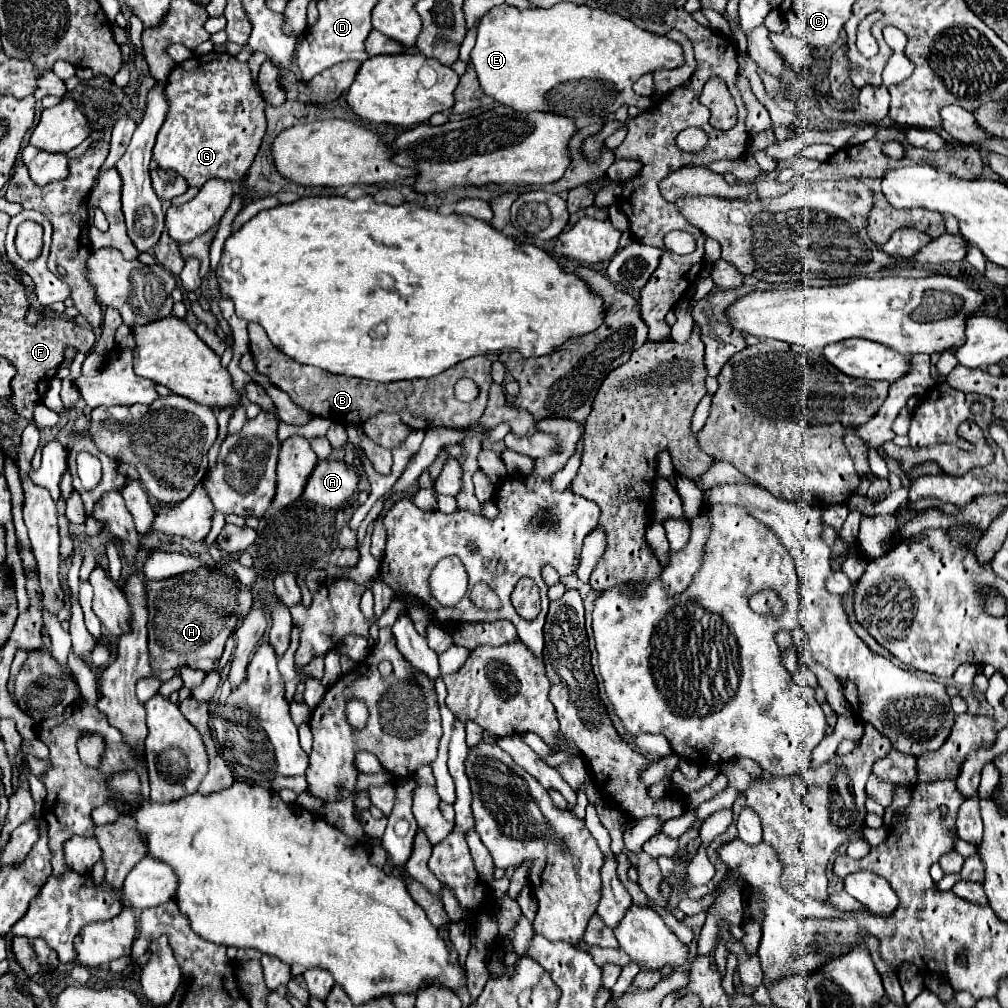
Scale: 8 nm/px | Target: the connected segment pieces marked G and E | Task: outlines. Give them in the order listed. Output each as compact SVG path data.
M213 50L209 54L195 54L171 70L165 92L169 94L171 110L169 118L165 118L165 126L161 126L157 134L157 144L153 148L155 162L161 168L179 172L195 188L203 188L203 184L213 178L229 182L243 180L259 152L267 128L265 102L253 84L249 66L227 52Z
M561 2L553 8L533 8L517 10L513 6L501 4L489 10L477 26L477 44L471 50L471 64L481 82L481 90L513 108L515 112L551 112L559 116L571 116L575 120L583 116L611 116L621 104L636 106L642 112L649 110L654 101L633 92L633 82L645 72L655 72L657 68L675 68L681 64L681 46L665 36L649 34L637 28L633 22L617 16L605 14L589 6L575 6Z

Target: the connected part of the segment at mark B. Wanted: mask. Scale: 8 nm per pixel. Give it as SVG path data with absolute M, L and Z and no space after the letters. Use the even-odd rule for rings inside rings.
M249 324L249 352L255 360L255 370L271 380L273 386L281 388L289 398L307 410L313 416L329 418L331 422L343 424L343 426L361 426L369 420L369 416L375 416L379 412L393 412L397 414L409 428L413 430L427 430L427 428L469 428L479 422L479 418L485 412L487 406L487 392L493 384L491 378L491 362L487 356L473 356L467 358L449 370L441 372L433 378L417 378L417 380L401 380L391 384L379 384L371 380L357 380L349 376L337 376L331 372L325 372L321 368L297 364L289 360L289 356L281 354L267 338L265 330L257 324ZM461 378L471 378L479 386L479 396L473 402L461 404L455 394L453 386Z

